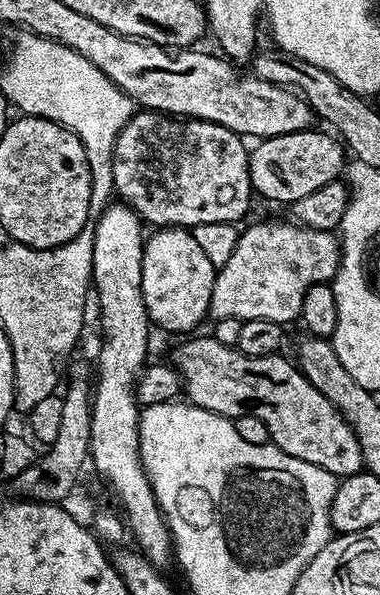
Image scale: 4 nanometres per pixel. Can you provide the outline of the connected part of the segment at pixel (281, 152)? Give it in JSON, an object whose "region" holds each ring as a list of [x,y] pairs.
{"region":[[[313,132],[267,137],[252,146],[249,174],[254,194],[258,198],[266,197],[269,201],[292,203],[303,199],[303,195],[311,195],[311,191],[323,187],[323,183],[331,183],[342,176],[347,165],[346,146],[336,136],[333,138],[325,133]]]}

